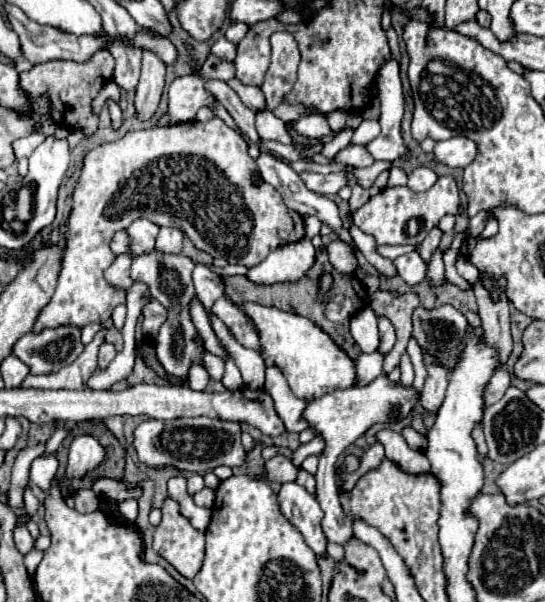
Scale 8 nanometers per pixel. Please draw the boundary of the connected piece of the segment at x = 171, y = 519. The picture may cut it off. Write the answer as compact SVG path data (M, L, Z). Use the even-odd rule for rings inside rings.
M167 499L161 511L163 521L155 531L153 549L183 577L193 579L203 565L205 535L191 527L191 523L179 513L179 505L173 499Z

